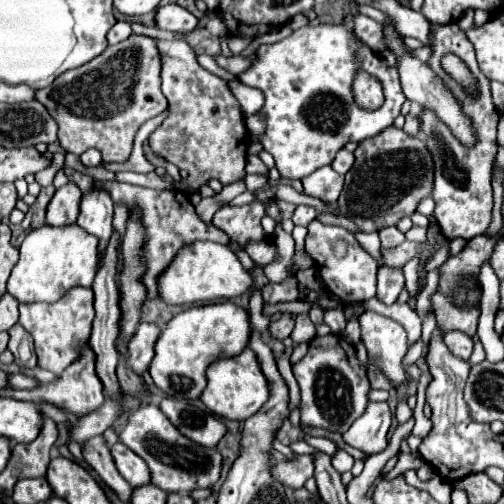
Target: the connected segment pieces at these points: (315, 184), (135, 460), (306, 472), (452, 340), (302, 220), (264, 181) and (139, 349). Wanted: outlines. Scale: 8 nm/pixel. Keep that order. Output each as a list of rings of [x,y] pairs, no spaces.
[[[324,166],[312,172],[310,176],[302,178],[302,184],[304,184],[304,194],[326,202],[336,202],[344,186],[344,176],[334,172],[332,166]]]
[[[116,444],[112,446],[112,456],[114,456],[114,462],[116,462],[116,468],[118,472],[122,474],[122,478],[132,486],[144,486],[150,480],[148,476],[148,466],[144,464],[144,460],[140,460],[140,456],[132,456],[132,452],[128,452],[128,448],[124,448],[124,444]]]
[[[297,455],[294,460],[286,460],[284,464],[274,466],[272,476],[284,486],[300,489],[308,478],[314,476],[314,457]]]
[[[460,330],[448,332],[448,334],[444,336],[444,342],[446,342],[446,346],[450,348],[452,354],[456,354],[456,356],[460,356],[460,358],[464,358],[464,360],[470,358],[470,354],[472,354],[472,344],[474,344],[474,342],[472,342],[472,338],[466,336],[464,332],[460,332]]]
[[[298,206],[298,208],[294,210],[292,222],[294,222],[296,226],[308,226],[316,216],[318,216],[318,212],[316,212],[312,206]]]
[[[248,174],[246,176],[246,188],[250,192],[258,192],[268,186],[268,176],[266,174]]]
[[[142,322],[130,342],[130,358],[128,358],[128,366],[136,372],[142,374],[152,358],[154,358],[154,344],[160,336],[160,326],[152,324],[152,322]]]

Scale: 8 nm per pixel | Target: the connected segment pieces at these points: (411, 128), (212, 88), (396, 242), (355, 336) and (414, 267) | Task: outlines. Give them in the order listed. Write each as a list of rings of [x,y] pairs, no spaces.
[[[412,104],[412,110],[408,112],[408,116],[406,116],[406,124],[404,124],[404,132],[406,134],[412,134],[412,136],[418,136],[418,132],[420,132],[420,106],[418,104]]]
[[[158,40],[158,48],[162,54],[162,92],[168,100],[170,114],[150,134],[148,142],[150,142],[150,148],[154,150],[154,154],[162,156],[166,162],[172,162],[174,166],[178,166],[180,170],[184,170],[188,174],[188,180],[184,180],[184,184],[174,184],[174,186],[176,188],[180,188],[180,186],[196,188],[196,186],[208,184],[208,180],[212,180],[212,178],[220,180],[222,184],[232,184],[236,180],[242,180],[246,174],[244,166],[246,166],[246,156],[248,156],[248,148],[250,148],[252,140],[250,140],[250,134],[244,124],[244,114],[242,114],[240,102],[234,98],[228,82],[214,76],[206,68],[202,68],[196,60],[194,50],[184,40],[176,40],[176,42]]]
[[[388,226],[388,228],[382,228],[380,232],[380,242],[382,242],[382,248],[394,248],[394,246],[400,246],[400,242],[404,242],[404,234],[396,228],[396,226]]]
[[[357,319],[348,320],[343,332],[343,338],[353,345],[361,340],[361,328]]]
[[[420,253],[416,255],[410,262],[403,268],[405,277],[405,286],[409,291],[410,296],[416,293],[416,282],[418,280],[418,264],[420,260]]]

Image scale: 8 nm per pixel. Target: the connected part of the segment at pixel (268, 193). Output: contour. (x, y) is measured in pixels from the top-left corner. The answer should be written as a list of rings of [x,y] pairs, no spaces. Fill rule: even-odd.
[[[266,188],[256,194],[256,200],[248,206],[222,206],[214,218],[212,224],[220,230],[224,230],[230,240],[236,240],[240,246],[244,246],[248,240],[262,240],[266,234],[260,226],[262,216],[266,214],[266,204],[276,198],[274,188]]]

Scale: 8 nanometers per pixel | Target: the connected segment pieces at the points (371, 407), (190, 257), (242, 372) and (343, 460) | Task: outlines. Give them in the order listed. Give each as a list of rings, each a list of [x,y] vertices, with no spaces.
[[[370,402],[364,416],[356,418],[352,428],[342,434],[344,442],[366,452],[376,454],[382,452],[388,444],[388,428],[392,422],[392,414],[386,402]]]
[[[196,242],[188,244],[188,248],[180,248],[176,260],[164,268],[158,276],[158,292],[166,304],[194,304],[202,300],[214,298],[234,298],[252,288],[250,274],[242,268],[240,260],[228,246],[216,242]]]
[[[244,348],[238,356],[216,360],[208,366],[206,372],[206,388],[200,396],[200,400],[206,404],[206,408],[226,420],[244,422],[252,414],[260,410],[260,406],[268,400],[268,382],[258,366],[258,358],[250,348]]]
[[[338,450],[338,452],[332,456],[332,466],[334,466],[338,472],[350,470],[352,464],[354,464],[354,458],[352,458],[348,452],[340,452],[340,450]]]

